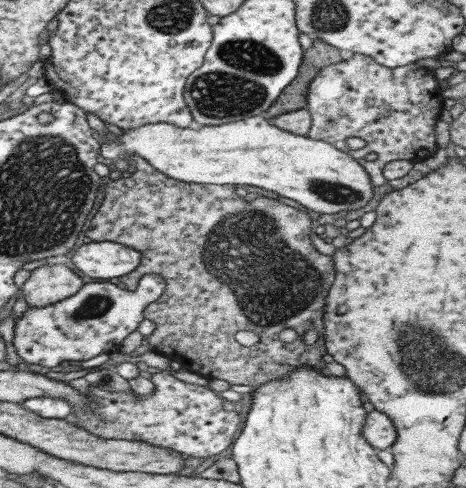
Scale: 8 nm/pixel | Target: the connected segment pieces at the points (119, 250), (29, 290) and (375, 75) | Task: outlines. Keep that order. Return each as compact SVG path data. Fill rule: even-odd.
M114 241L84 243L72 256L82 274L102 281L130 274L140 261L140 252Z
M47 264L31 271L22 286L28 306L44 307L78 292L84 280L64 264Z
M355 54L349 60L325 66L309 85L307 107L311 114L311 128L307 138L322 140L346 152L357 160L368 172L372 186L382 186L387 180L383 175L384 165L393 160L412 160L420 162L432 156L438 149L435 126L440 112L444 109L447 94L439 86L439 81L432 71L419 67L415 63L397 68L388 68L377 64L372 57ZM347 138L361 138L366 146L353 150L345 144Z

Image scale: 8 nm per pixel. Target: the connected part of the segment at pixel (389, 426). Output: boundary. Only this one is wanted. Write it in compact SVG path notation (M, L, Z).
M374 409L366 413L362 436L377 451L389 449L396 442L397 430L387 414Z

